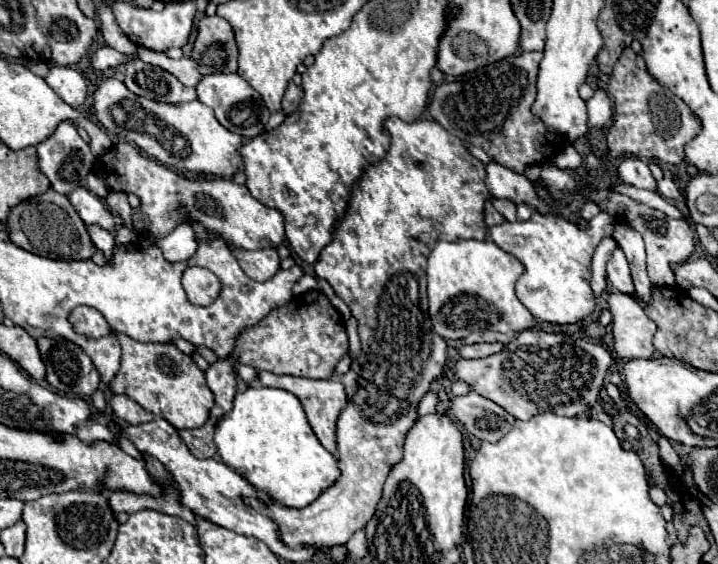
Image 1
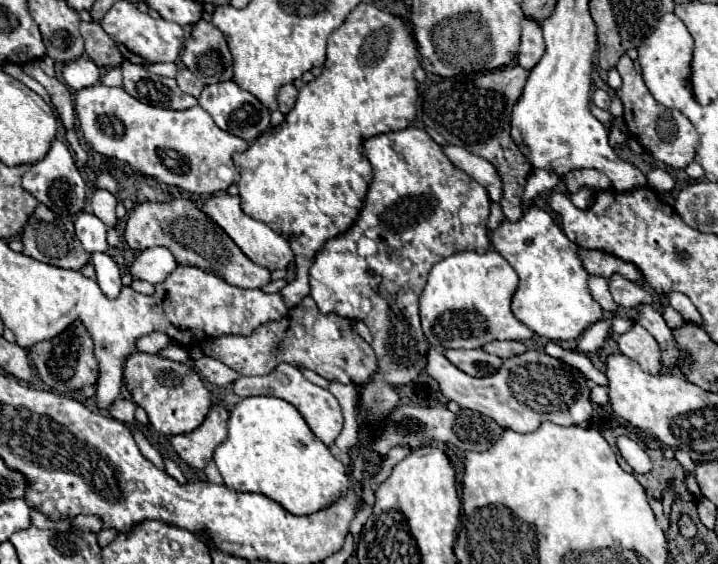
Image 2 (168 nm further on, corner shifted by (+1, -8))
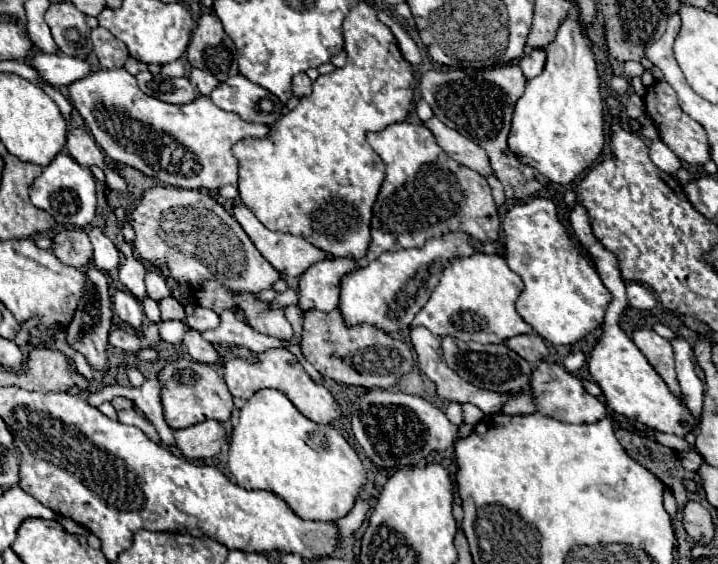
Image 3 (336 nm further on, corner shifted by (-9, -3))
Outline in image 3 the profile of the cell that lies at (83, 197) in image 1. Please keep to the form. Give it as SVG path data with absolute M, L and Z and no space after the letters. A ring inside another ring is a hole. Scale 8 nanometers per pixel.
M94 226L94 228L90 228L88 236L90 236L90 242L94 244L94 258L92 260L94 260L96 268L106 270L106 272L118 268L120 266L120 252L114 246L114 242L104 234L104 230L100 226Z

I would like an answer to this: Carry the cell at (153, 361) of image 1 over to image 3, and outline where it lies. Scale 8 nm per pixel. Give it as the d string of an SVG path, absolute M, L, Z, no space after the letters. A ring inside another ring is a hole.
M180 358L176 362L168 362L158 372L158 382L162 386L162 406L164 418L172 428L188 428L208 418L226 422L232 412L232 396L226 388L226 382L218 376L218 372L202 362L194 362L188 358Z

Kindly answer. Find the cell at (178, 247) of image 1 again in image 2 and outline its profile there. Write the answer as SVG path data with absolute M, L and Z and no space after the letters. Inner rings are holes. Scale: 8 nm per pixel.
M154 247L142 251L130 265L128 273L132 275L132 279L142 279L156 285L162 283L174 269L176 269L176 261L172 253L164 247Z

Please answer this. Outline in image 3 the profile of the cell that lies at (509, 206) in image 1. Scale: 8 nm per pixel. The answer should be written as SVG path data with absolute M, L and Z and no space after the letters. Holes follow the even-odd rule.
M506 64L486 70L448 70L448 72L426 72L420 78L422 100L430 104L434 116L438 116L448 128L458 130L468 140L482 146L494 168L494 176L502 182L506 198L522 200L534 192L540 192L548 180L538 170L522 164L506 144L512 112L526 88L526 76L518 64Z

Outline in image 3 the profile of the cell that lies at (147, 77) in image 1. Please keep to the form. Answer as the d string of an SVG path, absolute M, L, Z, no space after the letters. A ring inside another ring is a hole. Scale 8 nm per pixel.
M148 70L136 74L138 86L144 94L154 96L162 102L170 102L170 104L188 104L194 102L198 98L194 86L190 84L188 78L168 78L162 74L150 74Z

